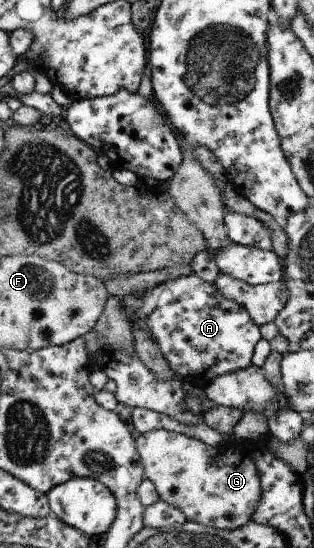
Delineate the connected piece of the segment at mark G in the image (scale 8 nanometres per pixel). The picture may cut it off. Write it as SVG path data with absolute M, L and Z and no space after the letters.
M167 430L142 433L136 439L145 477L153 482L160 500L180 509L187 521L217 530L238 529L252 520L252 513L262 497L258 469L252 461L253 451L260 443L207 446Z

